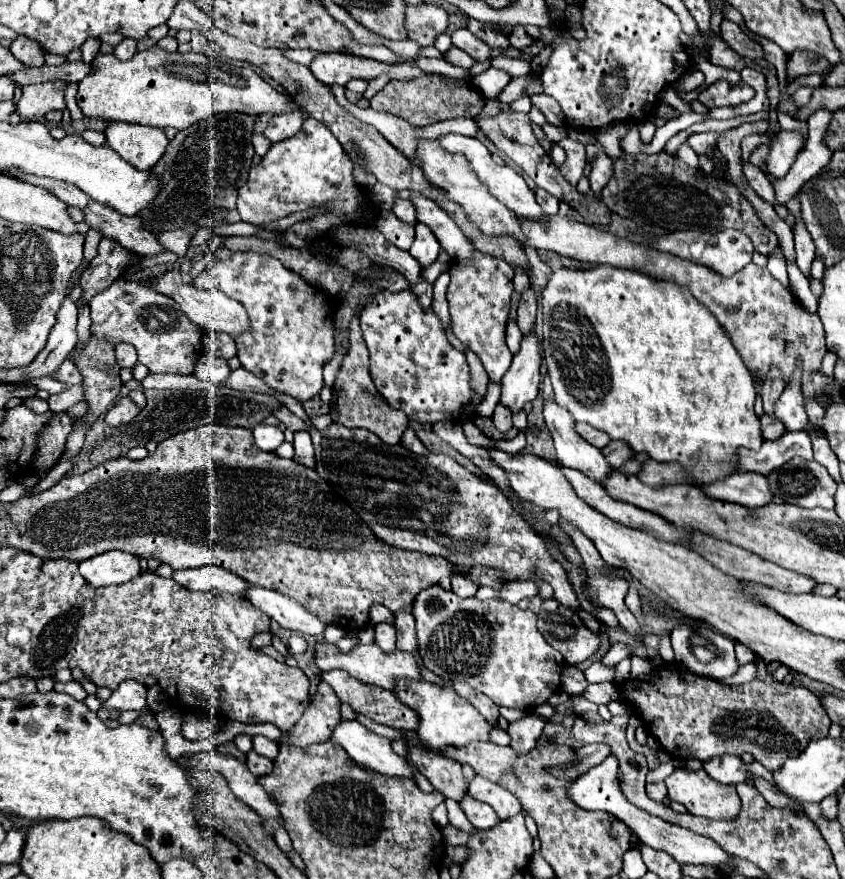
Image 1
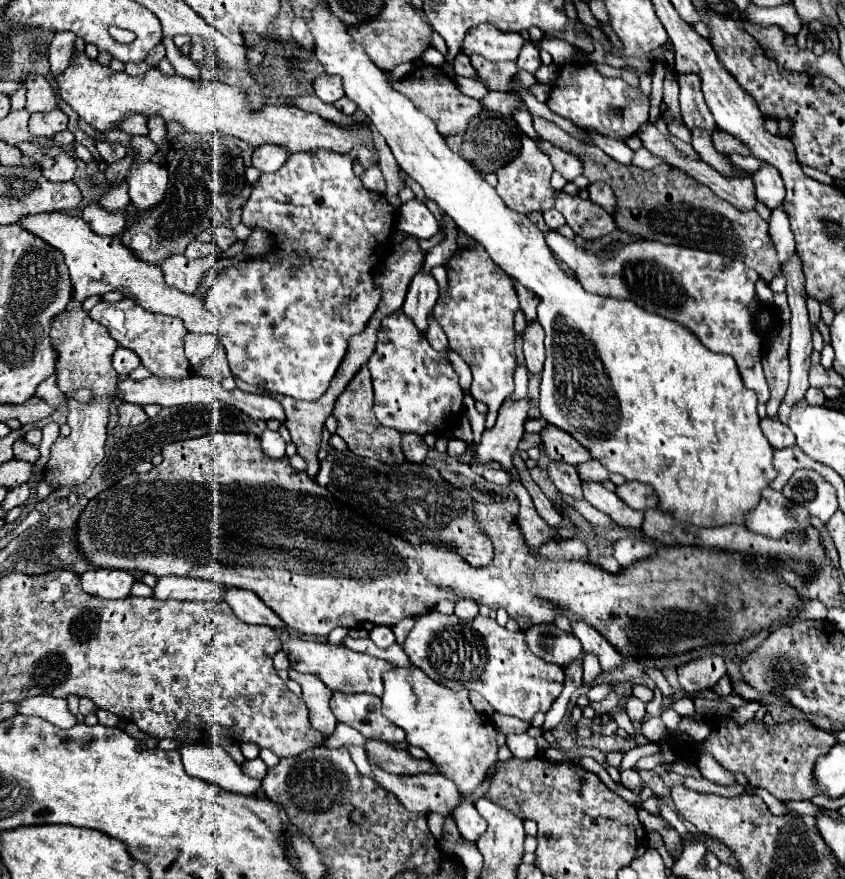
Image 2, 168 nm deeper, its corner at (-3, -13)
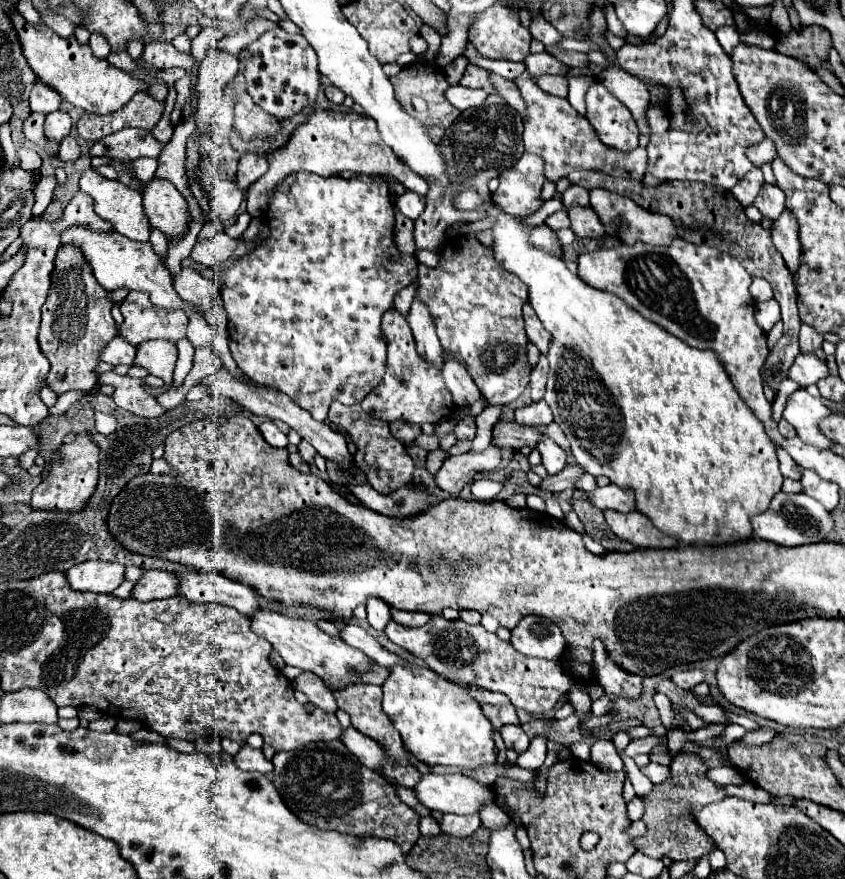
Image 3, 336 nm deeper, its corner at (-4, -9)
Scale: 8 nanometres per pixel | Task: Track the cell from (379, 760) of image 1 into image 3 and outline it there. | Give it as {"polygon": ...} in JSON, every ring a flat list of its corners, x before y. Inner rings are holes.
{"polygon":[[427,774,415,786,415,792,429,810,461,816,481,812,485,802,495,800,489,786,483,786,465,774]]}

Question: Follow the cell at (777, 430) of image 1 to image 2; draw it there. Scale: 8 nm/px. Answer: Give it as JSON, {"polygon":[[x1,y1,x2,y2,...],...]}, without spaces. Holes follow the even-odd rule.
{"polygon":[[764,418,762,420,762,432,764,436,768,438,768,442,774,446,774,448,788,448,788,446,794,446,796,440,794,440,794,434,790,432,788,426,784,426,780,420,772,420,772,418]]}

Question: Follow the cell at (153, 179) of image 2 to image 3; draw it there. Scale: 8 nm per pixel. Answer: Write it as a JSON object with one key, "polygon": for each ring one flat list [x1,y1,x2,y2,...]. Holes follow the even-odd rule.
{"polygon":[[149,180,143,192,143,206,153,228,161,230,167,240,181,238,189,232,191,212,187,200,167,180]]}

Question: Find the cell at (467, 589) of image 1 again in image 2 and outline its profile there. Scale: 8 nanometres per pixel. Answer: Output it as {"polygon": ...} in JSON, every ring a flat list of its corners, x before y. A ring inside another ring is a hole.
{"polygon":[[468,600,456,602,456,612,454,614,458,614,462,620,472,620,478,614,478,604,476,602,468,602]]}

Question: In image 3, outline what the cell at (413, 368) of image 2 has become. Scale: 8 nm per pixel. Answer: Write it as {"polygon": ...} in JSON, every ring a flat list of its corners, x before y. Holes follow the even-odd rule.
{"polygon":[[391,310,383,316,381,328,387,342,387,370,381,384,375,390,371,390,367,398,361,402,361,408,375,418,383,418,383,420,399,418,415,424,425,424,425,422,437,424,449,414,453,414,455,406,449,390,445,388,441,372,437,372,429,362,425,362,417,354,415,340,407,320,397,310]]}

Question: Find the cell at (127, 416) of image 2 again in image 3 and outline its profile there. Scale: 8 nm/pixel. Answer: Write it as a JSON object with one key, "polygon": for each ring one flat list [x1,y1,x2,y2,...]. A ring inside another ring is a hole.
{"polygon":[[105,372,99,380,101,380,101,384,115,386,115,394,113,394,115,404,119,408,125,408,125,410,133,412,135,416,157,418,157,416,167,412,151,394,147,394,143,390,143,386,141,386,143,380,139,380,139,378,119,376,115,372]]}

